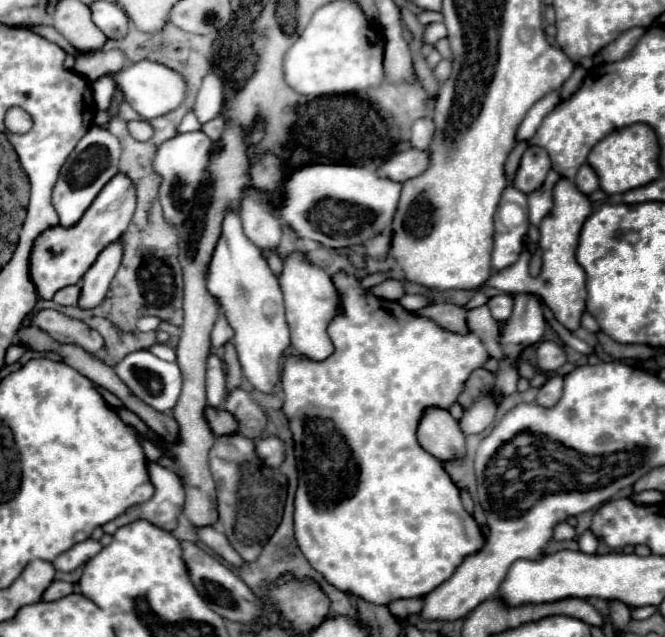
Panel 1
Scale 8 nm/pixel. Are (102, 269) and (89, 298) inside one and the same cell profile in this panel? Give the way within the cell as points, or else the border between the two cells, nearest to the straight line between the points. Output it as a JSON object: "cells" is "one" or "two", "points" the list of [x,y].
{"cells":"one","points":[[96,292]]}

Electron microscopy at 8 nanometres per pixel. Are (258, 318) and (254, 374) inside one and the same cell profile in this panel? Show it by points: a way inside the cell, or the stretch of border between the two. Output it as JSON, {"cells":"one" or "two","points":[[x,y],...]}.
{"cells":"one","points":[[246,346]]}

